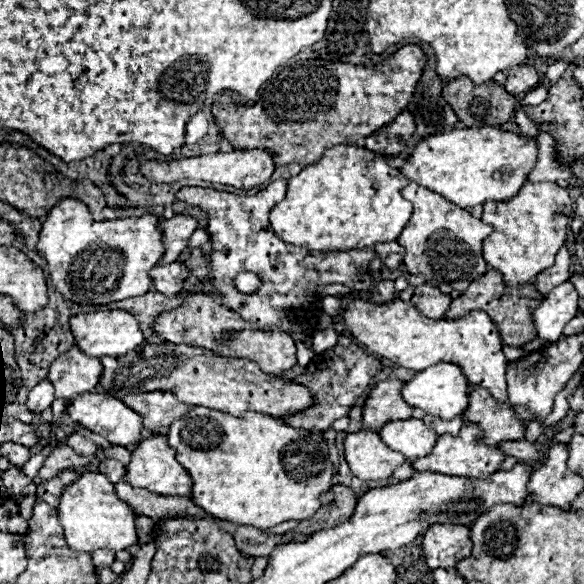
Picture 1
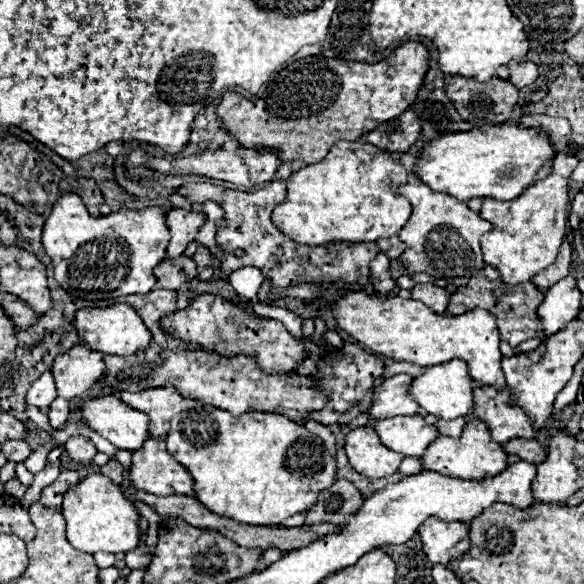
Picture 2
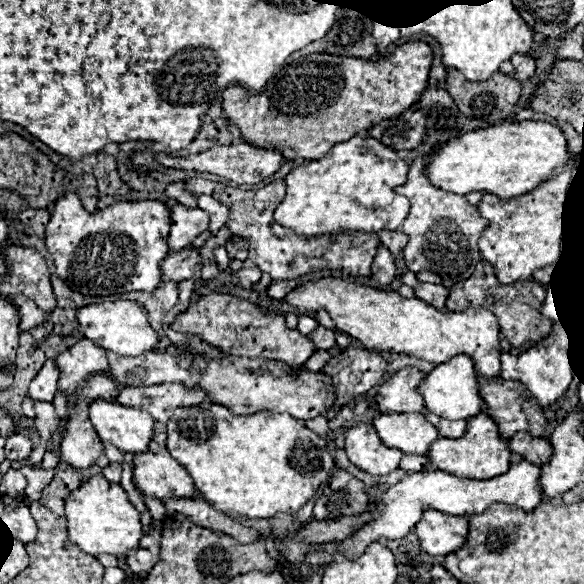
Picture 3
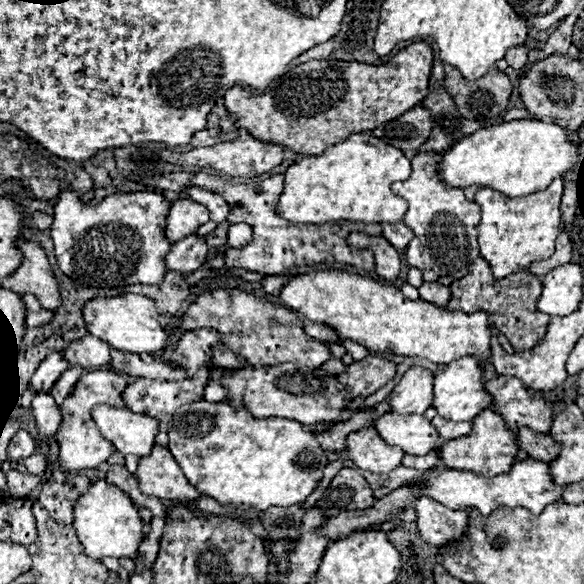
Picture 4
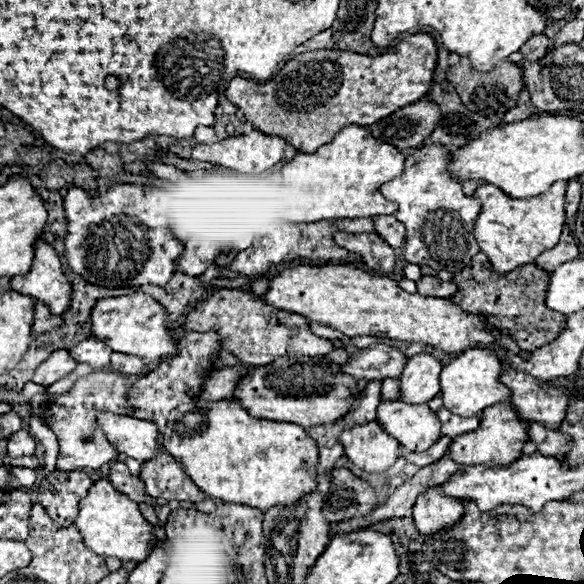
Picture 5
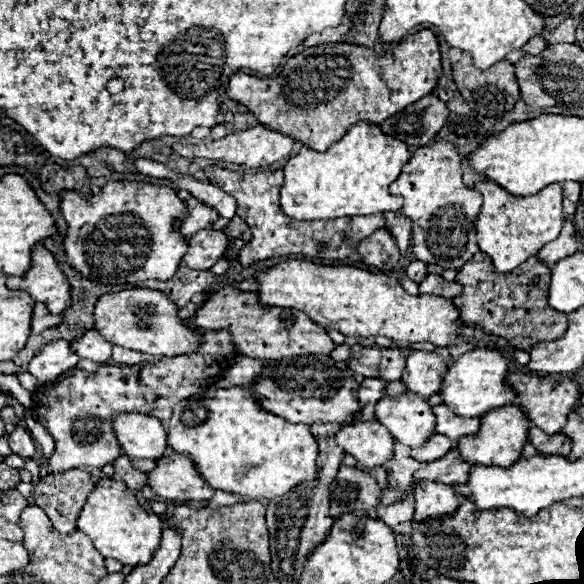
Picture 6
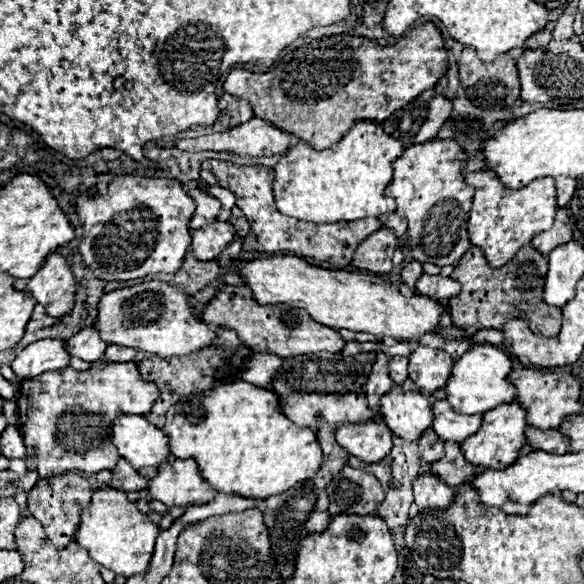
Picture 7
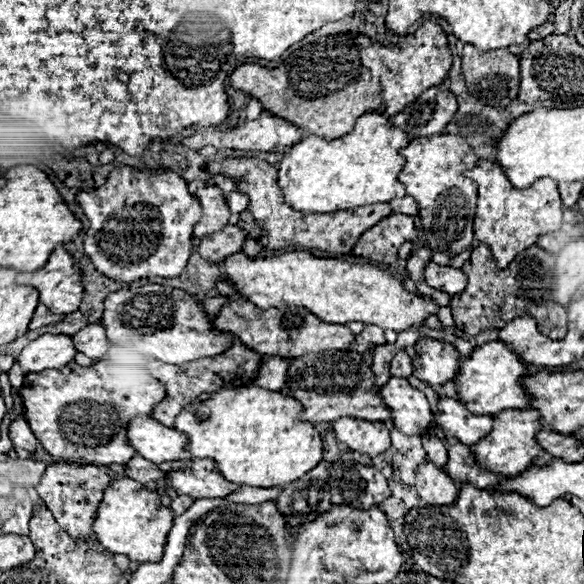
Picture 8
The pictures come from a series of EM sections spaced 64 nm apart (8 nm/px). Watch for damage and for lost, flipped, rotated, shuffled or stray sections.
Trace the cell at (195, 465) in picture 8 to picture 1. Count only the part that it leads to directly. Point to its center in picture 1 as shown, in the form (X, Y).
(153, 467)

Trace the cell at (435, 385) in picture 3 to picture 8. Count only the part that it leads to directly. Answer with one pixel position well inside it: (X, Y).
(491, 380)

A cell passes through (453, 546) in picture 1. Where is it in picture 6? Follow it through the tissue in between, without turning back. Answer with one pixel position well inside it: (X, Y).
(433, 500)

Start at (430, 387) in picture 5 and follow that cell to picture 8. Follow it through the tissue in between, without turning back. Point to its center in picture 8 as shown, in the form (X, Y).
(437, 361)

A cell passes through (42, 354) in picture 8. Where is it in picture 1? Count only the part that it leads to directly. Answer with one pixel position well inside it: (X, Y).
(42, 397)

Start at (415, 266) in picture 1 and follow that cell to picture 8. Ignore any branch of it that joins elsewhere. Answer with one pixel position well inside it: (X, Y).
(435, 169)

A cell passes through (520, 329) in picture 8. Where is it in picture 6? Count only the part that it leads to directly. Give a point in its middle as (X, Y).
(566, 355)

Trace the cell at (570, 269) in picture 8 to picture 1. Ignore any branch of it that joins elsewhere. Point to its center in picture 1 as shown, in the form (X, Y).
(558, 309)

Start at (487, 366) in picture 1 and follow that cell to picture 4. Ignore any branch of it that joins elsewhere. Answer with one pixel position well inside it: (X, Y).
(382, 320)

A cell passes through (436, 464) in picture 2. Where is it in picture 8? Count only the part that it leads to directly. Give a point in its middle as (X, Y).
(509, 450)

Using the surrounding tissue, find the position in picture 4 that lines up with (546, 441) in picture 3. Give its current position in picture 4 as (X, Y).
(546, 440)

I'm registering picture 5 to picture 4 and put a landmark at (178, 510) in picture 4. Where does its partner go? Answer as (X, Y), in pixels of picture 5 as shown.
(180, 512)

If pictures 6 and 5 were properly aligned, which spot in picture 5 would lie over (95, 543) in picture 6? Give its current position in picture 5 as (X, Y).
(96, 542)

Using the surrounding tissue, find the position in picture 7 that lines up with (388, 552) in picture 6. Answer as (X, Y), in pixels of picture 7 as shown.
(387, 556)

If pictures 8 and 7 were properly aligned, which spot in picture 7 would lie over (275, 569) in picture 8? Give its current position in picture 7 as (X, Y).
(266, 577)

